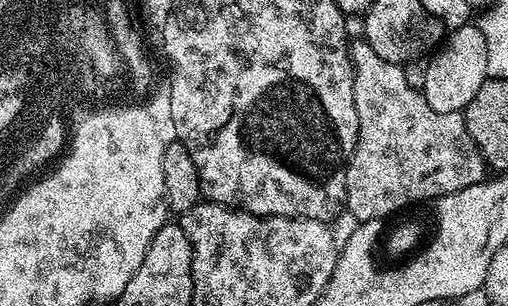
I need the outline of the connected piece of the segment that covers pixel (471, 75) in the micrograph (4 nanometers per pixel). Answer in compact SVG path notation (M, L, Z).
M468 23L454 28L424 66L424 99L437 113L462 112L488 78L487 41L480 26Z

